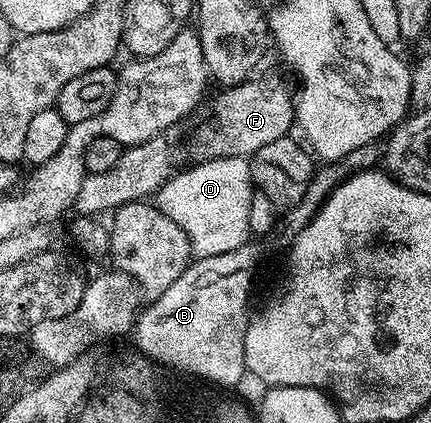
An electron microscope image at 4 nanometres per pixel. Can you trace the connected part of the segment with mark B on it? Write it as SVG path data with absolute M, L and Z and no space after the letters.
M248 241L237 247L234 252L223 255L200 257L190 263L163 291L163 295L152 298L138 312L133 324L131 339L136 352L151 355L151 359L158 366L170 365L181 373L190 373L193 377L205 379L225 387L237 384L247 370L245 367L246 329L249 326L251 308L249 297L257 267L263 257L262 245L257 241Z

